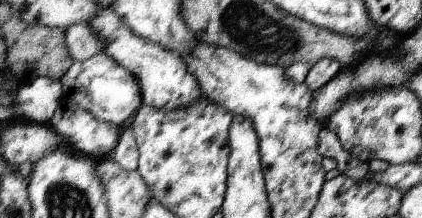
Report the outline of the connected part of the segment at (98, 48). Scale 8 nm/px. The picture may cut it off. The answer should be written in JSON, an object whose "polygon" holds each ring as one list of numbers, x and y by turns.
{"polygon":[[87,23,71,25,64,30,65,44,74,61,84,61,103,52,105,44,93,34]]}

